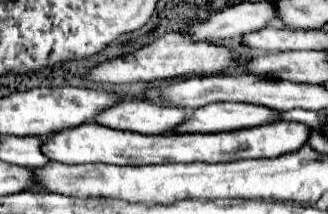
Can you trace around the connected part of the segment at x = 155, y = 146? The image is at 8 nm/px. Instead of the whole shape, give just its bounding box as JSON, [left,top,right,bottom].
[41,121,307,166]

